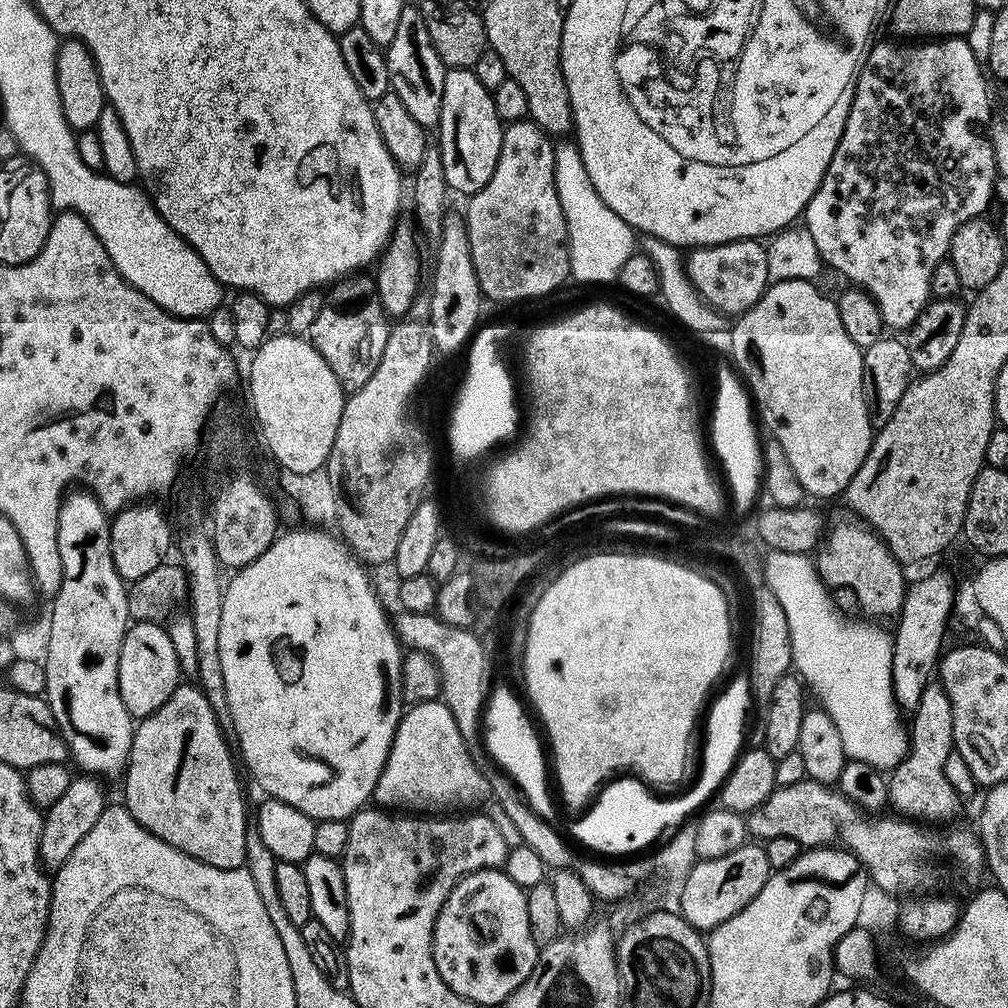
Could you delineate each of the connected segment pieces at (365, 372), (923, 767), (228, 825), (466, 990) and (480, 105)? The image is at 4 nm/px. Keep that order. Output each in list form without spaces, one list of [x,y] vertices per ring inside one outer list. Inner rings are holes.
[[[325,306],[310,326],[306,336],[318,354],[329,364],[345,393],[351,394],[366,386],[366,382],[370,382],[388,341],[389,328],[380,328],[380,332],[376,332],[376,308],[335,307]],[[376,340],[380,340],[380,344],[376,344]],[[368,344],[372,344],[372,348],[368,348]]]
[[[930,682],[922,690],[922,698],[918,706],[911,709],[910,716],[912,724],[907,725],[908,753],[887,777],[889,805],[901,817],[913,822],[955,821],[952,819],[959,814],[962,800],[954,786],[950,786],[950,778],[946,778],[944,769],[944,763],[954,754],[954,710],[939,682]]]
[[[188,682],[181,683],[180,687],[176,688],[174,690],[174,694],[170,694],[170,698],[168,701],[166,701],[158,710],[154,710],[154,714],[150,714],[149,716],[143,717],[135,725],[135,732],[133,734],[133,742],[132,742],[132,749],[129,751],[129,756],[128,756],[128,762],[127,762],[127,769],[123,773],[122,776],[122,781],[124,780],[124,800],[123,803],[126,805],[128,809],[128,813],[131,814],[133,821],[138,825],[139,823],[141,824],[142,827],[145,828],[146,831],[149,832],[150,835],[152,836],[157,836],[159,843],[161,845],[166,845],[169,844],[170,846],[174,846],[177,848],[178,851],[184,852],[186,855],[188,855],[190,858],[194,858],[198,862],[206,862],[210,866],[214,866],[215,868],[221,868],[222,870],[234,870],[235,868],[243,868],[245,867],[245,860],[247,858],[246,856],[246,836],[248,829],[250,827],[250,808],[248,812],[248,804],[246,801],[244,801],[244,788],[242,785],[240,785],[240,776],[238,773],[236,773],[236,764],[237,761],[234,759],[234,752],[233,749],[230,747],[228,749],[228,744],[226,741],[224,741],[224,728],[222,727],[222,724],[219,720],[216,719],[216,714],[214,710],[210,706],[210,702],[207,701],[207,698],[204,696],[203,692],[201,692],[200,688],[197,687],[195,683],[188,684]]]
[[[480,868],[466,874],[450,890],[446,902],[440,907],[438,918],[432,931],[432,957],[438,974],[454,994],[474,1002],[477,1006],[484,1004],[503,1005],[505,1000],[530,978],[536,965],[538,945],[530,930],[530,914],[526,910],[528,894],[520,888],[500,868]]]
[[[449,68],[444,73],[442,82],[442,114],[438,125],[440,141],[438,147],[442,160],[442,171],[445,174],[447,187],[454,193],[461,192],[464,198],[473,196],[494,174],[498,166],[498,154],[502,150],[502,134],[504,124],[498,118],[498,110],[494,110],[494,98],[490,89],[482,86],[471,68]]]

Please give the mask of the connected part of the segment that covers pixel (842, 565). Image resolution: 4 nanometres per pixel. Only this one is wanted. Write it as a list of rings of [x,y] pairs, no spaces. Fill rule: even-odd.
[[[859,519],[856,520],[833,522],[828,537],[825,540],[823,537],[815,549],[816,570],[825,585],[831,586],[833,589],[849,588],[856,595],[856,604],[865,612],[861,612],[865,617],[899,617],[906,595],[905,569],[900,561],[894,558],[894,554],[890,554],[882,537],[873,532],[871,527],[861,523]]]

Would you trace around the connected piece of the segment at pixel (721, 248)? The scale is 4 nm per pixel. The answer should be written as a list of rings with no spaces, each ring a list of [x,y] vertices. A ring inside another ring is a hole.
[[[756,238],[694,248],[686,256],[686,273],[692,288],[713,311],[735,318],[753,308],[768,289],[767,254],[767,247]]]

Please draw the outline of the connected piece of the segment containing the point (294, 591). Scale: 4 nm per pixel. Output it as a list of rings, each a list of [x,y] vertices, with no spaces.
[[[310,526],[307,527],[308,530],[302,528],[296,528],[293,532],[288,532],[285,534],[277,535],[275,543],[268,552],[262,554],[260,558],[253,562],[253,564],[246,565],[245,568],[239,569],[235,573],[236,576],[232,581],[227,581],[226,591],[223,593],[223,604],[222,604],[222,618],[221,618],[221,629],[218,631],[218,658],[221,660],[222,664],[222,679],[225,682],[225,694],[226,702],[229,708],[229,721],[230,727],[236,731],[236,744],[235,747],[238,749],[239,759],[242,761],[244,759],[244,764],[248,767],[248,772],[250,775],[256,779],[256,784],[258,787],[264,791],[271,799],[281,800],[286,802],[290,806],[294,806],[298,810],[302,810],[302,814],[306,814],[311,820],[321,821],[321,820],[343,820],[347,821],[355,812],[360,811],[361,808],[365,807],[373,799],[374,793],[376,791],[376,783],[378,778],[382,774],[382,770],[386,766],[386,758],[388,757],[388,751],[390,746],[394,742],[394,734],[396,733],[396,725],[400,722],[401,713],[388,712],[388,676],[384,672],[392,672],[392,674],[399,673],[400,671],[400,661],[402,659],[402,645],[394,631],[393,625],[390,623],[390,616],[384,613],[384,608],[380,605],[380,600],[376,597],[376,592],[372,589],[372,584],[368,581],[368,576],[364,571],[366,571],[365,565],[361,563],[359,559],[350,551],[349,545],[345,544],[343,539],[339,535],[333,534],[331,536],[331,531],[321,530],[319,527]]]

